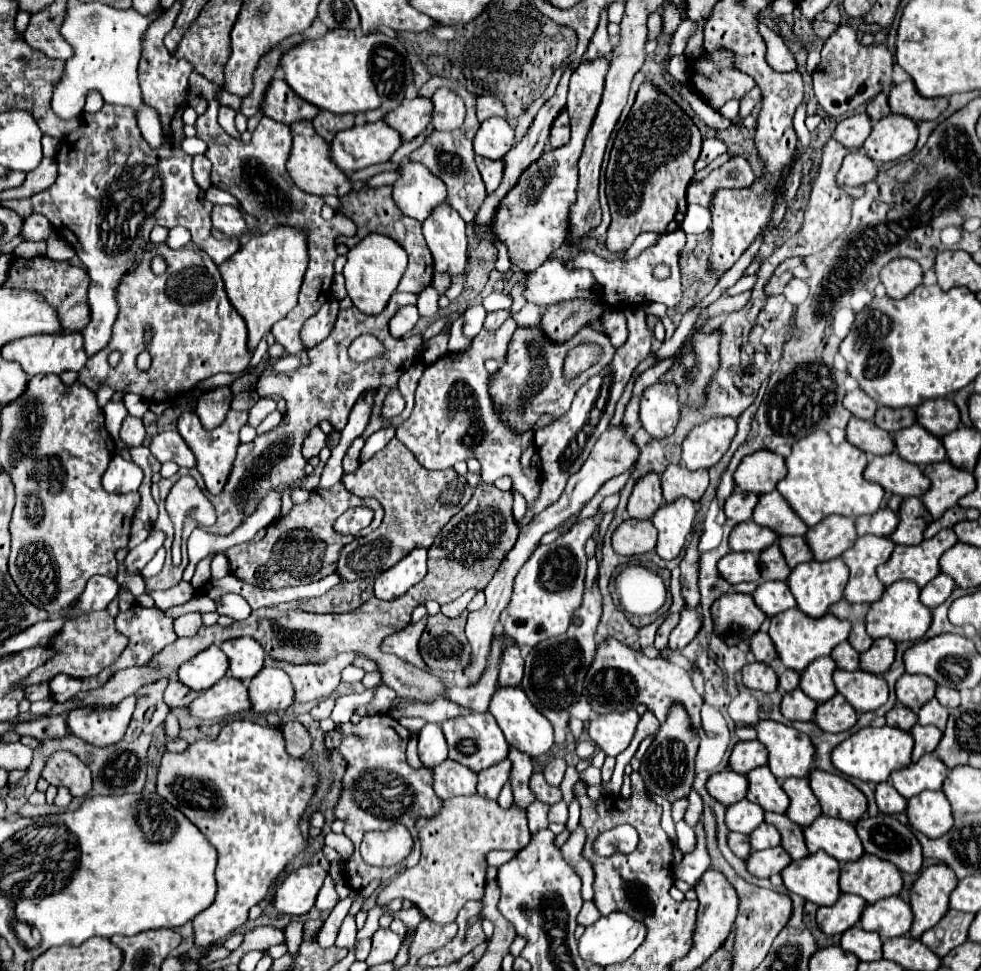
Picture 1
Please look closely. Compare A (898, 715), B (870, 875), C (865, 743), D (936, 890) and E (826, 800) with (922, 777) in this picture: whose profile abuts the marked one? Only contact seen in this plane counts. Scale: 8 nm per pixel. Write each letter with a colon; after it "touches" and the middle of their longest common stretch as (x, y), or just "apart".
A: apart
B: apart
C: touches (898, 769)
D: apart
E: apart

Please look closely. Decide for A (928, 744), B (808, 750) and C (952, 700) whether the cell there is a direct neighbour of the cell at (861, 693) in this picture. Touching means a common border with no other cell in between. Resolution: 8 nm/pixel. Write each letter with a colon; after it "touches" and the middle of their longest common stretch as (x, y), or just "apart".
A: apart
B: apart
C: apart

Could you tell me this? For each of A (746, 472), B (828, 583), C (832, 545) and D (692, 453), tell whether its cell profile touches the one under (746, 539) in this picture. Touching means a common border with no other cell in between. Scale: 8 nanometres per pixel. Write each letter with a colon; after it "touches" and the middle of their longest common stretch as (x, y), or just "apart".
A: apart
B: apart
C: apart
D: apart

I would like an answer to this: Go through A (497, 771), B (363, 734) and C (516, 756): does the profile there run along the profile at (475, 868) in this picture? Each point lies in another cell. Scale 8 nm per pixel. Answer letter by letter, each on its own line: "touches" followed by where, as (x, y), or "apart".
A: touches (485, 798)
B: touches (428, 817)
C: touches (518, 805)

